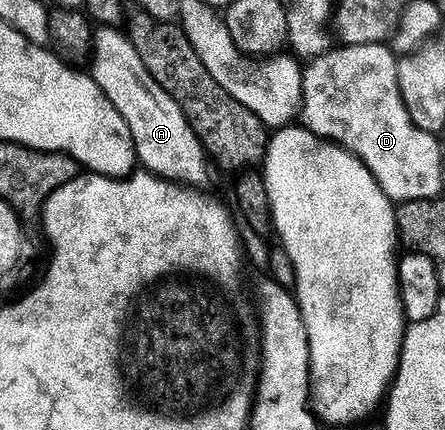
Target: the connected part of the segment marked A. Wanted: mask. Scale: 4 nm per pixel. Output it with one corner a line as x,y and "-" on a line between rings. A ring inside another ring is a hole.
100,26
92,38
90,75
106,98
122,114
126,126
130,126
130,138
134,142
137,161
147,171
170,180
173,184
204,186
208,180
210,161
200,139
194,134
188,119
182,114
178,102
142,66
138,50
128,41
119,27
-
120,31
120,32
119,32

